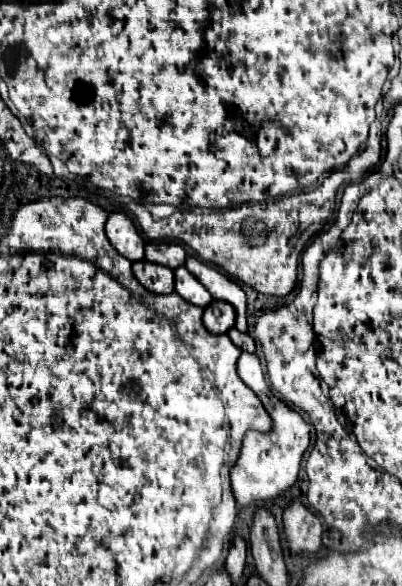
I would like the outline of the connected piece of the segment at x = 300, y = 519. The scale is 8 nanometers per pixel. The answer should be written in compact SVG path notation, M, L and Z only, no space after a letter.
M292 500L286 504L284 528L290 542L290 550L314 552L320 548L322 524L300 500Z

